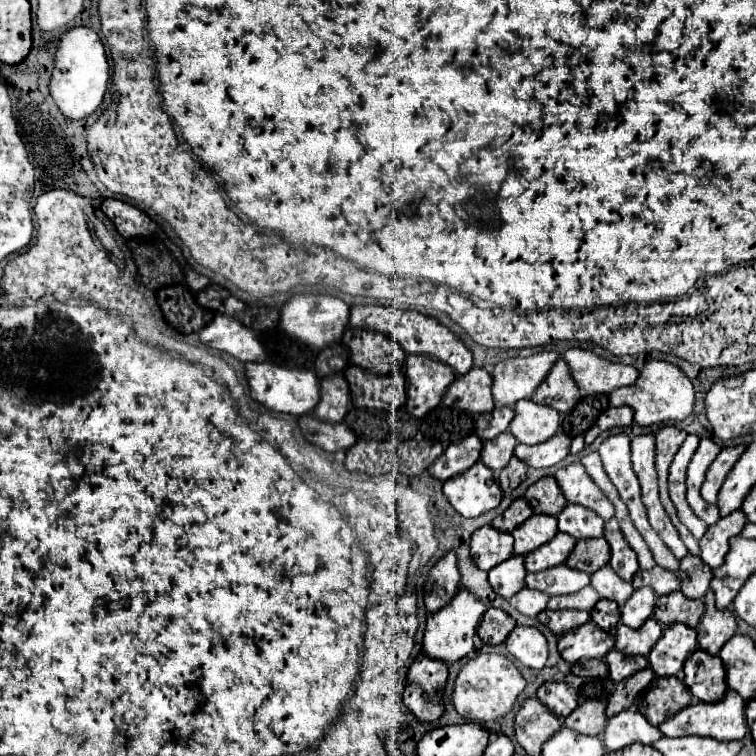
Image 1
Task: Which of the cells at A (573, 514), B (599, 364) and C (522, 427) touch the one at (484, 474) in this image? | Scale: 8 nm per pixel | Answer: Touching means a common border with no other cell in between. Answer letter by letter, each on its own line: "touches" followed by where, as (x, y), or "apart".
A: apart
B: apart
C: apart

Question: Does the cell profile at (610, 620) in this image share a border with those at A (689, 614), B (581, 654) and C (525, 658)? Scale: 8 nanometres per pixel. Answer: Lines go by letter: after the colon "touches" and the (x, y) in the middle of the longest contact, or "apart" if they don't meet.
A: apart
B: touches (600, 626)
C: apart

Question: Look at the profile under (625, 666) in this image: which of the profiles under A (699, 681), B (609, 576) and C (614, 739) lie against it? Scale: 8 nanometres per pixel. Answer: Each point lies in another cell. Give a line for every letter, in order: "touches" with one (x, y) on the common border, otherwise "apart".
A: apart
B: apart
C: apart

